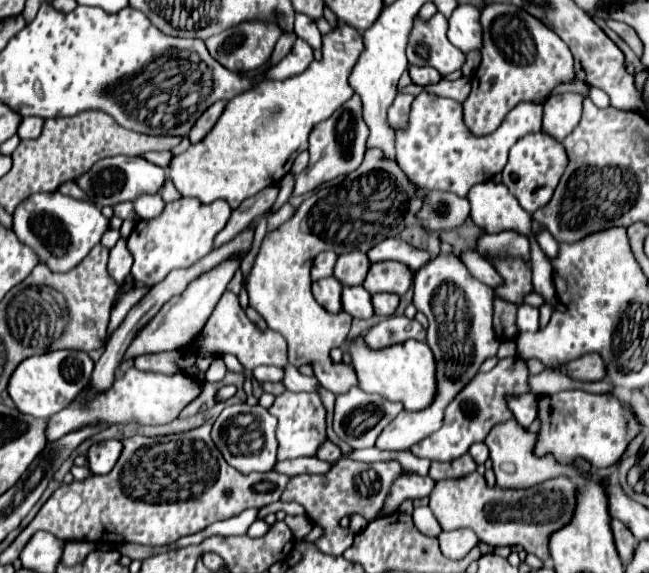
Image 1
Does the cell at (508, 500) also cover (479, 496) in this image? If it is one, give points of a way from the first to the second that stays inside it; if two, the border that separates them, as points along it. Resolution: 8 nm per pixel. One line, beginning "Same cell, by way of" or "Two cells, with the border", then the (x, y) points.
Same cell, by way of (492, 497)

